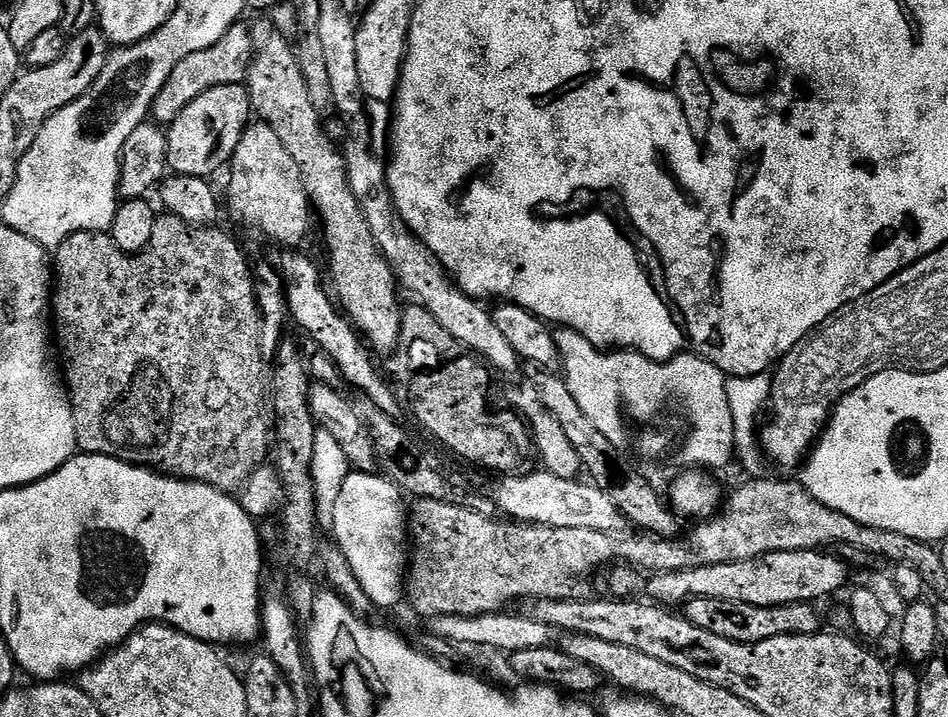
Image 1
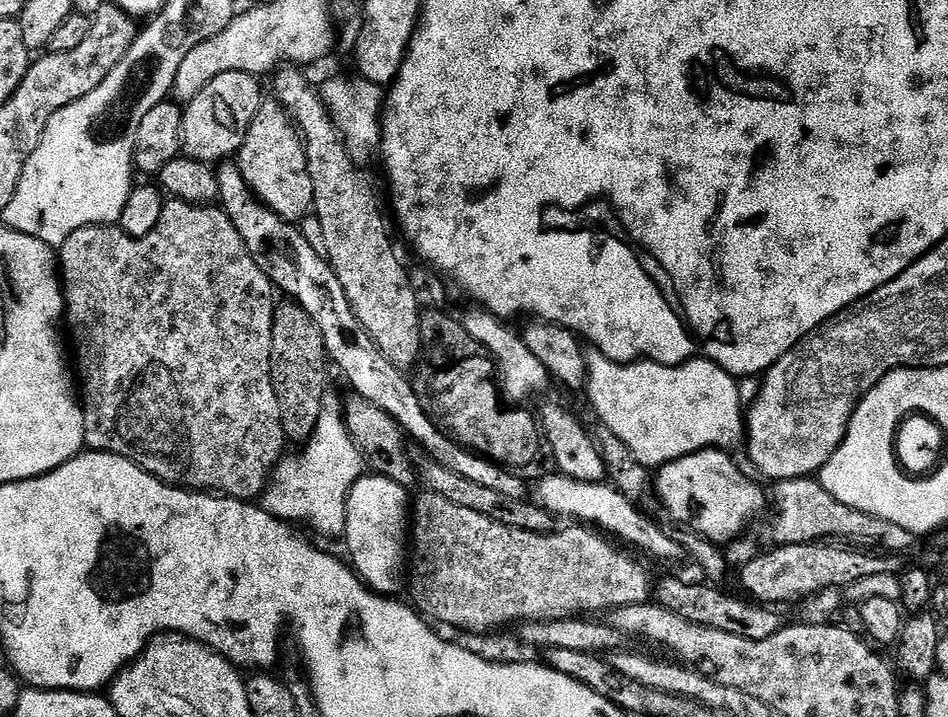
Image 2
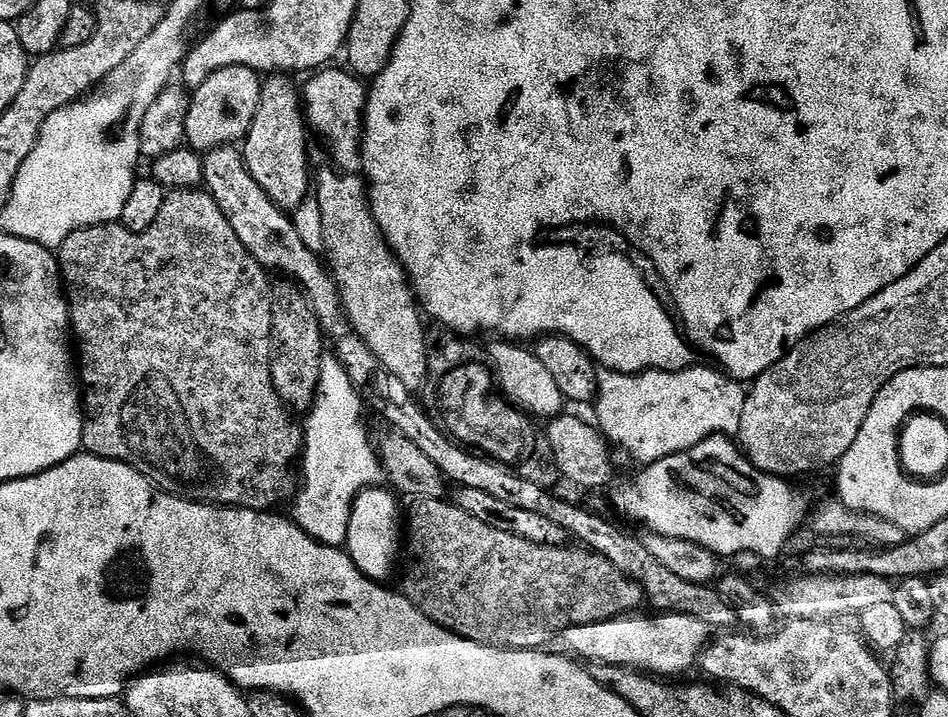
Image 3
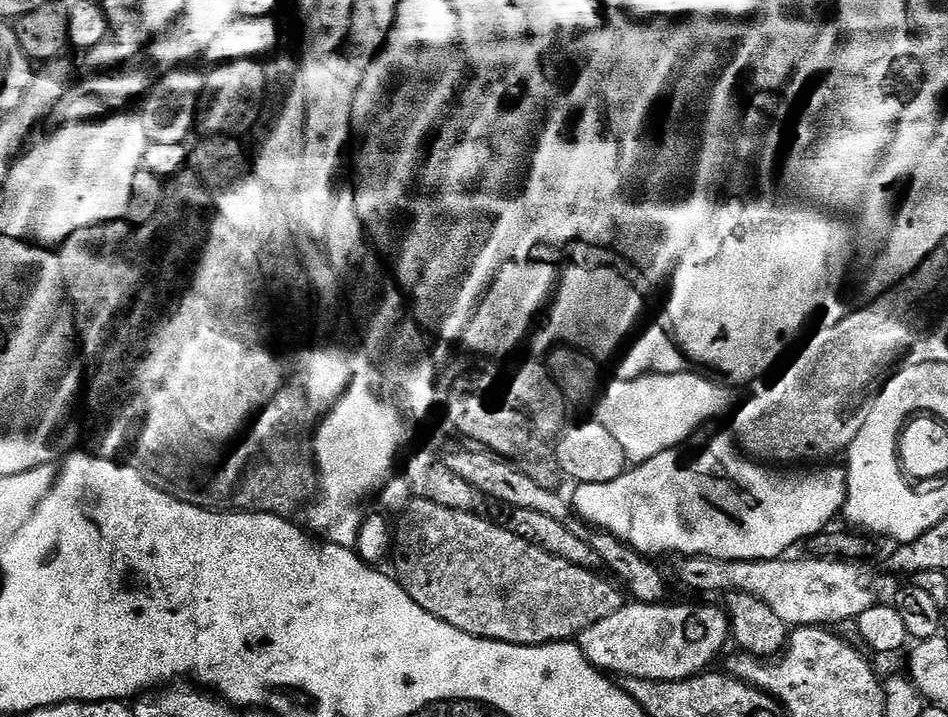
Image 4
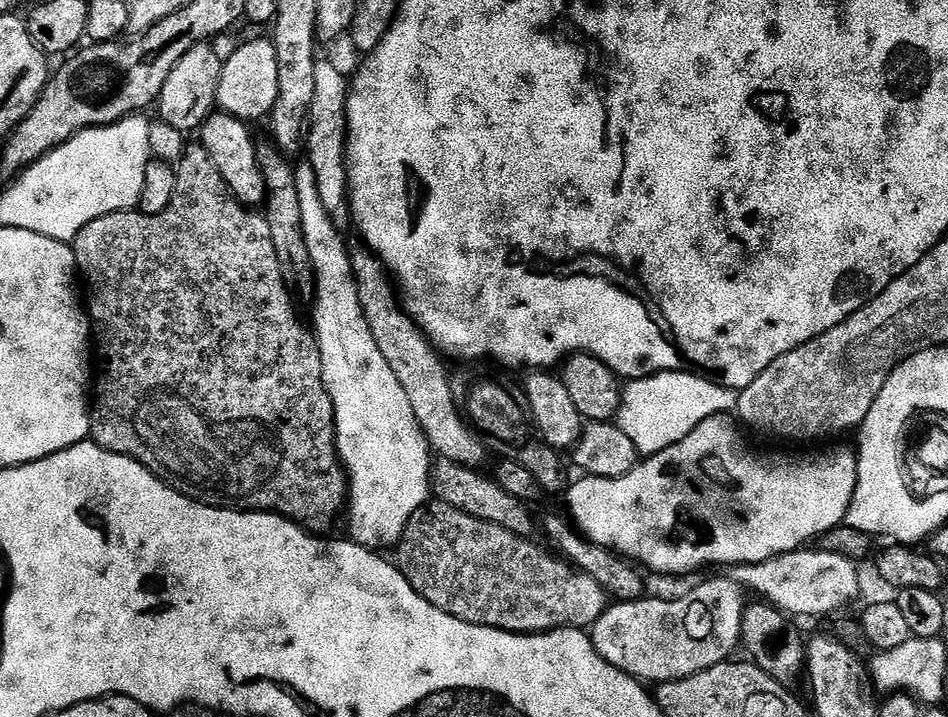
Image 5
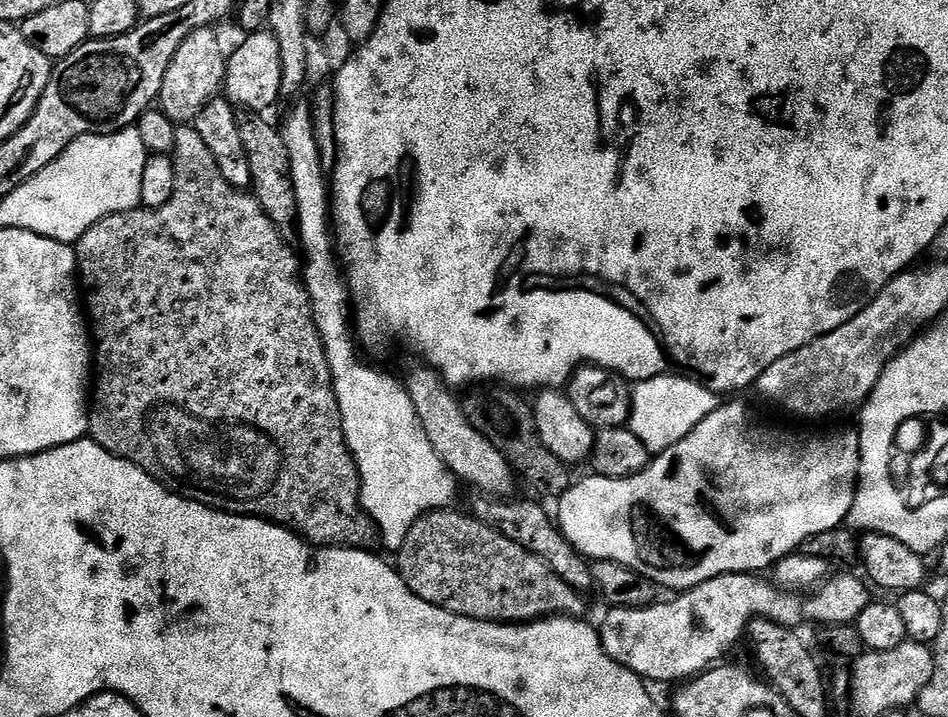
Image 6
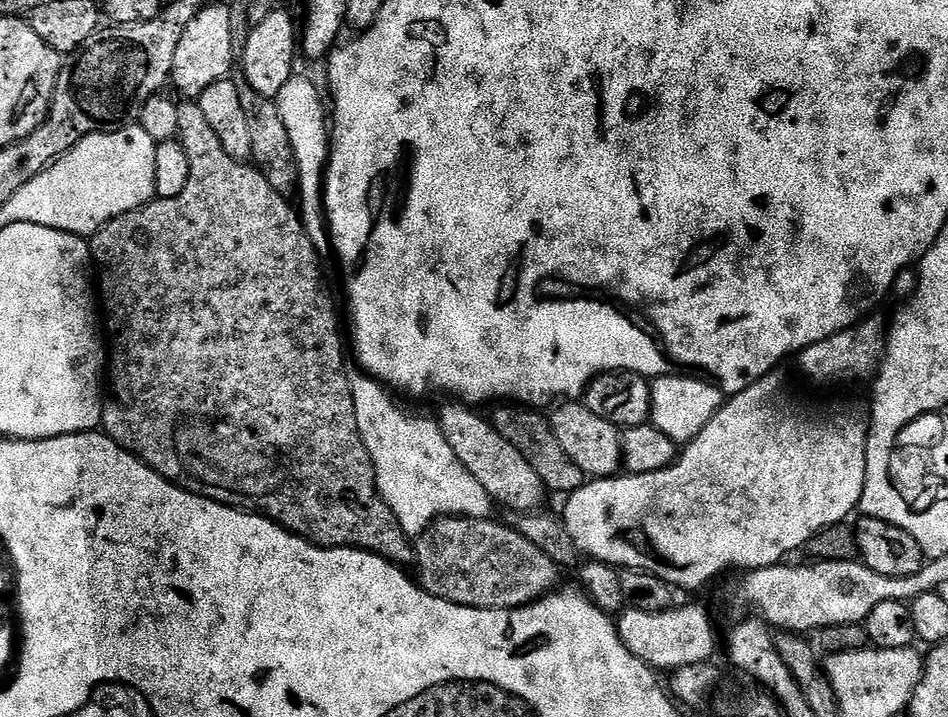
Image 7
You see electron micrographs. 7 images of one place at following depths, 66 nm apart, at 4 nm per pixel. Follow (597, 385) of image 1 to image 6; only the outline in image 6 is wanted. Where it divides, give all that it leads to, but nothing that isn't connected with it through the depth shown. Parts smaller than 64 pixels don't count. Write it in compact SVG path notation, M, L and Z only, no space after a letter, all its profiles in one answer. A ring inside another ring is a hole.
M669 374L641 380L635 385L632 400L630 421L632 433L642 438L644 443L651 446L651 449L658 454L682 442L682 438L690 434L690 430L694 430L720 405L717 393L710 391L699 380L684 374Z

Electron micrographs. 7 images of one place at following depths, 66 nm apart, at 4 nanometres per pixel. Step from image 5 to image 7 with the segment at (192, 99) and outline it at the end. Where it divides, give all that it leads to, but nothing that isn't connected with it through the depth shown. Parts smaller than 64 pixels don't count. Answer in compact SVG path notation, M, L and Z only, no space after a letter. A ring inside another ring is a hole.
M212 4L193 15L184 28L182 42L174 52L174 66L170 77L171 83L184 98L199 98L210 86L219 80L229 79L232 72L232 55L238 48L232 45L232 12L224 4Z

